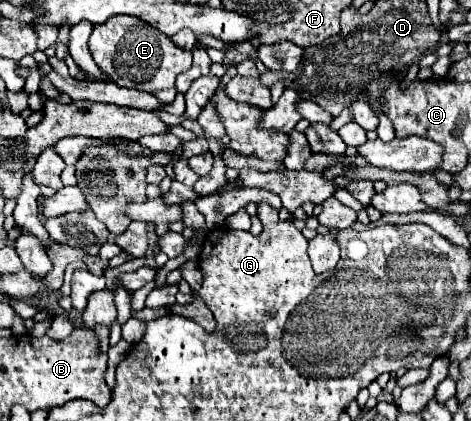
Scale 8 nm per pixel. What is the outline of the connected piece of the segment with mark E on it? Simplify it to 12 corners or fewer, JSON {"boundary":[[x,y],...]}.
{"boundary":[[114,16],[88,42],[122,88],[176,98],[192,52],[140,18]]}

